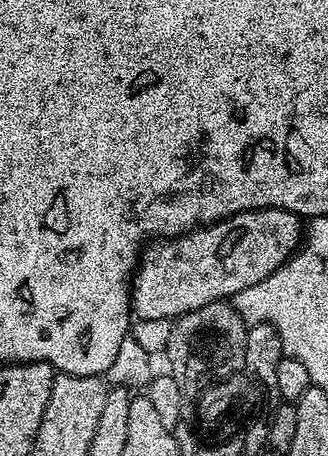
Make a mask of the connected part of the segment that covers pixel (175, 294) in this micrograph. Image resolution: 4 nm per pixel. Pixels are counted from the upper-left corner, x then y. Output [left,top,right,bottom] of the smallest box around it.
[130,208,302,322]

